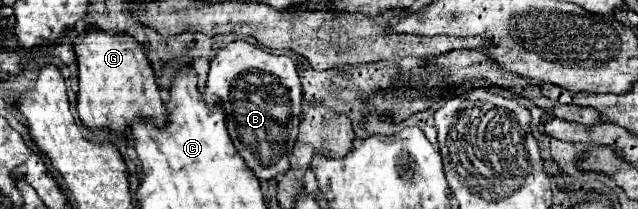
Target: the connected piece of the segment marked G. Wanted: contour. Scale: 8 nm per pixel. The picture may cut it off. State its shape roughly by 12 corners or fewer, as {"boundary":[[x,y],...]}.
{"boundary":[[83,31],[77,111],[125,135],[167,113],[143,47]]}

